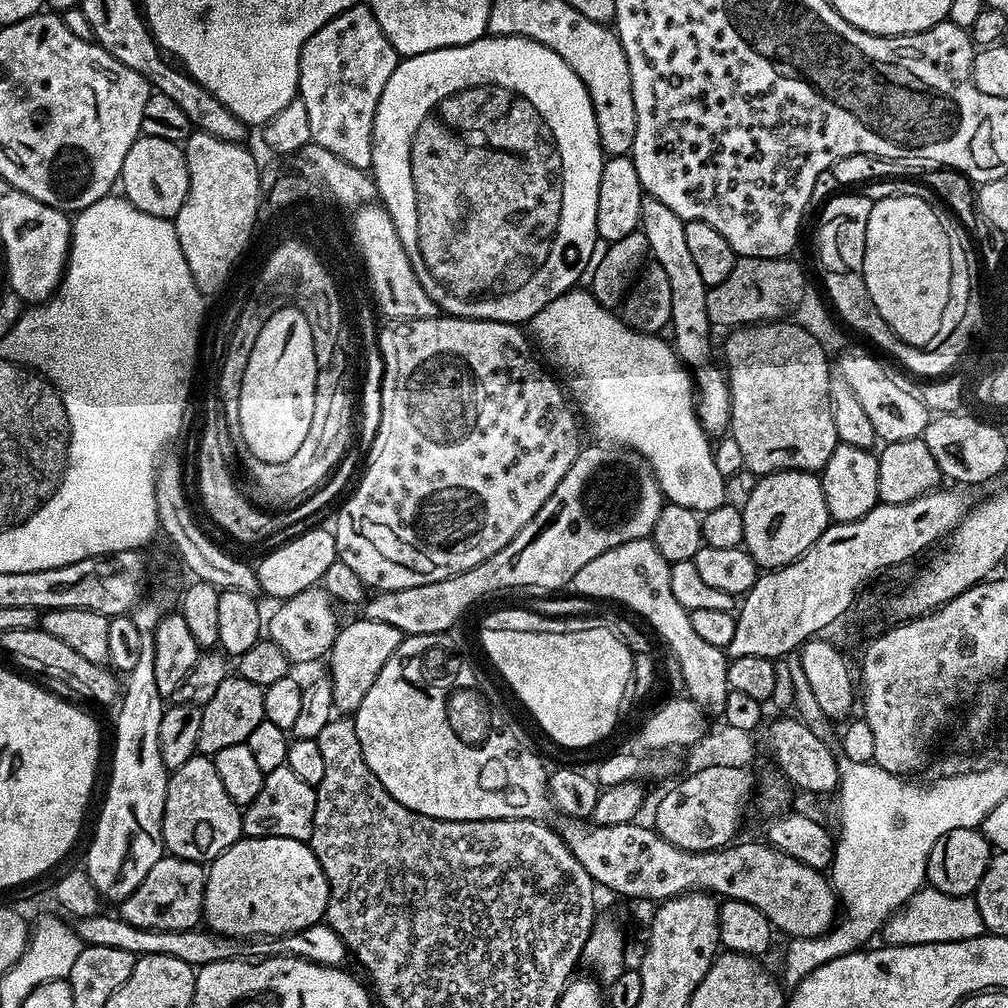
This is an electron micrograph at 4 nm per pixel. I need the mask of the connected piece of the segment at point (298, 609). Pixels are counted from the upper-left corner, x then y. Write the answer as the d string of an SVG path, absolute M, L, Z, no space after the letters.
M323 587L307 588L302 594L294 594L290 599L281 601L276 610L266 620L267 637L287 655L291 663L306 664L320 657L325 657L332 649L336 634L340 629L340 621L336 618L334 600L325 592Z

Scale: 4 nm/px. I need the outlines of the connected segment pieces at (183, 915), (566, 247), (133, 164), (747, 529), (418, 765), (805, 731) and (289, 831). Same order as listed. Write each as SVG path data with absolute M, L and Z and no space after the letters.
M171 854L160 857L154 866L150 866L150 874L142 878L138 890L130 894L119 905L118 914L130 926L138 926L142 930L186 930L197 927L204 914L204 891L206 890L206 868L201 861L183 860Z
M485 34L469 44L434 50L417 56L405 56L397 63L394 74L390 74L390 82L386 82L386 90L382 90L382 98L378 98L378 106L374 114L374 142L372 143L370 175L376 181L376 194L379 203L390 214L390 218L394 218L394 230L398 230L398 238L402 238L402 246L406 246L410 266L414 270L414 274L418 274L418 282L422 282L422 290L426 290L426 294L436 303L437 309L441 313L458 316L465 320L501 320L504 324L519 325L520 320L531 321L532 316L538 314L538 310L542 310L542 306L546 306L554 298L558 298L564 292L573 291L579 285L576 283L583 276L585 279L586 273L598 252L598 247L596 248L596 244L598 245L596 234L598 182L602 178L602 166L605 159L604 151L600 149L598 122L594 118L594 106L590 102L590 94L586 90L582 78L578 78L578 74L574 74L574 70L570 70L570 66L566 66L566 62L562 62L562 58L558 58L558 54L554 54L554 50L542 46L542 42L534 42L530 38L522 38L521 36L489 36Z
M140 135L134 146L130 146L126 162L122 162L118 184L121 189L124 187L123 195L138 210L154 214L163 220L172 220L178 214L178 210L182 210L182 202L186 202L190 186L190 174L186 170L183 147L166 138Z
M772 472L759 477L755 483L748 501L742 504L742 547L752 555L757 569L786 567L799 559L830 525L819 475L815 472Z
M438 632L422 634L421 636L405 635L401 639L398 650L390 654L386 666L382 666L382 674L374 678L374 686L370 686L370 691L366 693L366 698L362 698L362 706L354 713L356 722L356 733L358 742L362 742L362 754L366 766L382 782L382 786L402 806L414 810L423 816L438 818L439 820L539 820L547 821L548 811L553 811L554 805L552 796L548 792L549 769L544 769L544 764L540 761L540 756L536 752L531 752L526 745L520 744L520 736L504 721L504 716L496 708L484 704L484 700L472 689L472 680L468 677L468 672L464 669L464 664L460 660L444 660L444 656L452 656L456 652L456 644L451 640L451 635Z
M788 714L781 716L784 716L781 720L774 721L772 725L769 723L763 729L764 748L772 755L773 762L780 767L777 768L779 775L783 776L793 789L801 788L804 792L835 793L840 782L837 753L835 751L832 753L828 749L827 742L814 729L807 728L802 721L791 720Z
M286 766L264 774L264 785L258 790L258 798L250 802L242 812L242 832L249 836L273 836L311 841L316 809L316 790L313 785L302 782L294 770Z

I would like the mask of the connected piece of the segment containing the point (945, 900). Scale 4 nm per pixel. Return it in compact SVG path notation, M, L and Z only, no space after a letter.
M925 886L915 892L903 908L892 913L884 922L882 929L883 943L889 944L937 944L938 942L962 942L966 938L978 938L985 935L986 929L982 922L982 914L978 910L975 899L972 896L951 896L942 894L938 889Z

